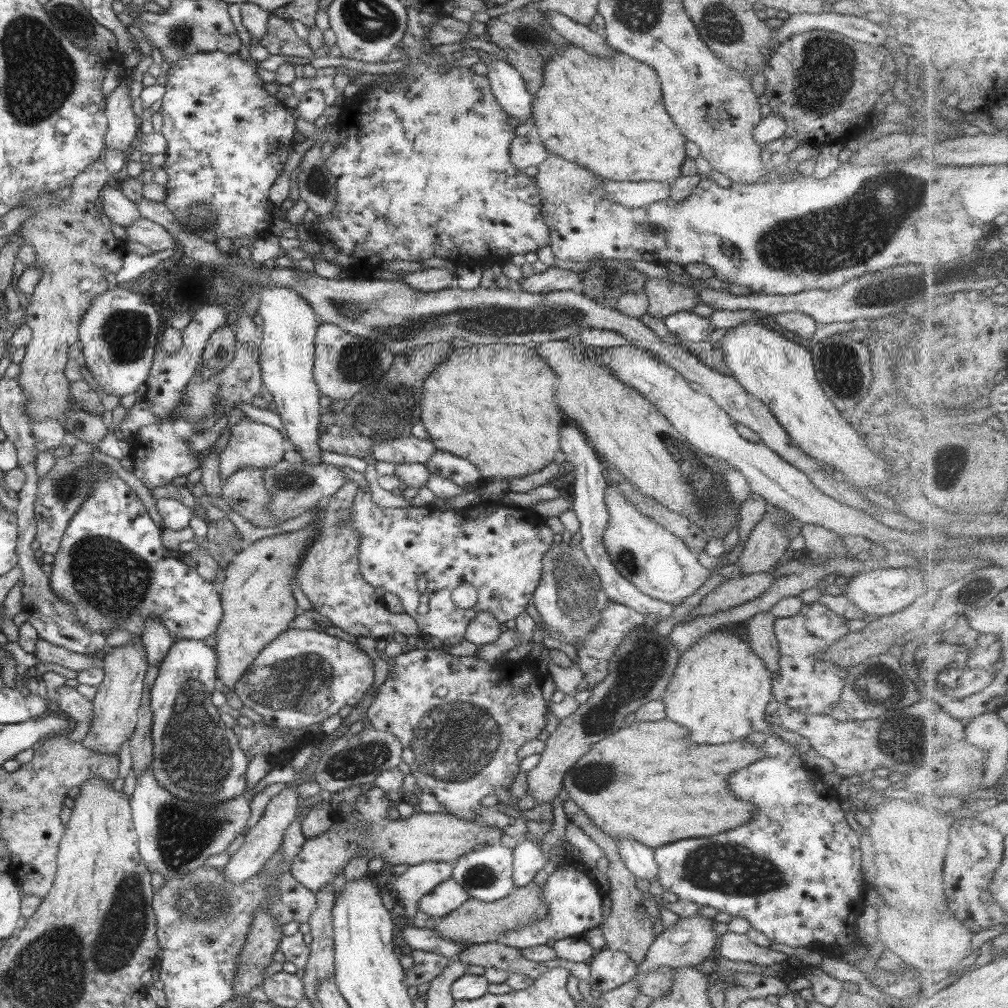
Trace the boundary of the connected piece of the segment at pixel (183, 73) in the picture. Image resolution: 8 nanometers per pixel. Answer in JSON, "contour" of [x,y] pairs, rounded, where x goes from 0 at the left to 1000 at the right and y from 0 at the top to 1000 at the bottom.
{"contour":[[[201,52],[183,55],[169,64],[165,73],[165,92],[158,108],[162,117],[160,131],[165,138],[162,168],[167,173],[163,202],[184,228],[198,233],[209,242],[218,235],[236,237],[242,234],[247,234],[251,242],[270,233],[272,214],[264,208],[268,201],[267,190],[294,143],[292,108],[262,88],[263,82],[254,70],[256,63],[250,57],[239,58],[236,53]]]}

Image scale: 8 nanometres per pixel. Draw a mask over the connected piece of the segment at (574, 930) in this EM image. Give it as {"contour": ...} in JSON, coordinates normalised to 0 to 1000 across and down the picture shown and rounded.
{"contour":[[[567,851],[555,858],[539,878],[538,893],[544,899],[544,908],[528,918],[516,918],[502,926],[499,934],[512,941],[523,941],[528,938],[542,938],[544,933],[558,931],[574,931],[582,923],[595,920],[601,910],[602,893],[595,879],[583,871],[580,863],[571,863]]]}

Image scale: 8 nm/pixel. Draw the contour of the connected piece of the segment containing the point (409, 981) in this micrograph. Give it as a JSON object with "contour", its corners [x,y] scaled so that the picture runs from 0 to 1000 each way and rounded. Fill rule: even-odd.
{"contour":[[[410,942],[408,948],[411,952],[411,958],[403,962],[401,976],[407,978],[416,977],[421,974],[429,974],[435,969],[446,956],[446,951],[438,946],[423,944],[423,942]]]}

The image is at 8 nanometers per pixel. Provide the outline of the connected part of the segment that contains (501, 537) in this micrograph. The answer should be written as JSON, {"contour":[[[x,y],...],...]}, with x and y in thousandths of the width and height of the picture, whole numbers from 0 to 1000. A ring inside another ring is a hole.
{"contour":[[[355,482],[353,493],[351,493],[351,501],[349,501],[349,509],[347,509],[345,517],[341,517],[341,520],[347,522],[347,524],[351,524],[353,528],[357,528],[357,549],[355,549],[355,556],[357,556],[357,565],[363,577],[378,587],[385,586],[394,589],[402,607],[412,614],[417,625],[425,632],[433,631],[433,633],[436,633],[440,642],[447,642],[459,636],[466,615],[468,615],[474,607],[486,607],[495,618],[501,618],[503,615],[510,615],[515,609],[518,609],[518,607],[522,605],[526,593],[529,592],[530,586],[536,577],[536,573],[538,573],[538,554],[540,554],[540,548],[546,546],[548,540],[554,535],[549,526],[542,520],[542,514],[530,508],[528,504],[491,503],[488,498],[475,499],[469,506],[458,508],[458,510],[455,510],[454,506],[438,507],[438,505],[431,502],[431,499],[427,499],[422,503],[405,502],[403,504],[377,504],[377,502],[373,502],[373,500],[369,498],[369,490],[366,482]],[[417,572],[424,575],[423,587],[426,588],[427,606],[422,611],[413,606],[412,600],[417,589],[413,577]],[[456,579],[468,579],[468,581],[472,583],[474,595],[472,595],[472,599],[470,599],[468,603],[454,603],[454,601],[450,599],[448,587],[450,587],[450,584],[456,581]]]}

